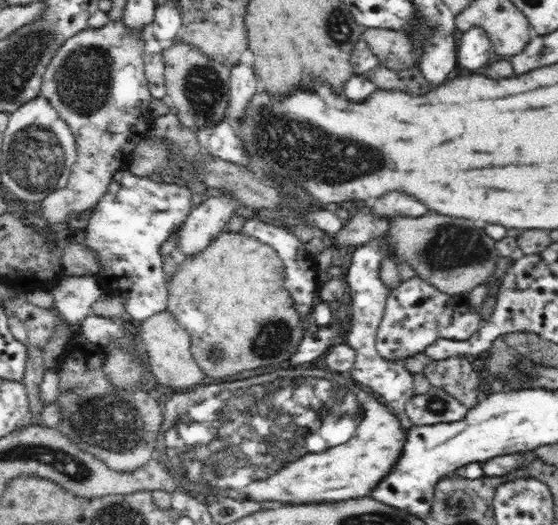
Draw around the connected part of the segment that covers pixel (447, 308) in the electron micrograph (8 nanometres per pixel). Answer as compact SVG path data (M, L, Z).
M422 278L402 282L391 290L387 298L382 322L376 330L376 351L386 361L393 362L424 352L424 348L438 338L467 340L484 323L480 318L482 308L483 304L473 306L468 294L450 296Z

